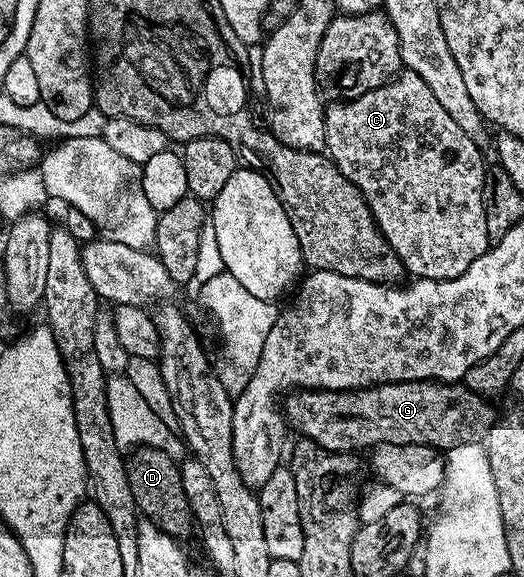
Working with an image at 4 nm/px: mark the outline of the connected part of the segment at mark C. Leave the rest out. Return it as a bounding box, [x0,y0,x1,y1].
[324,70,490,280]

